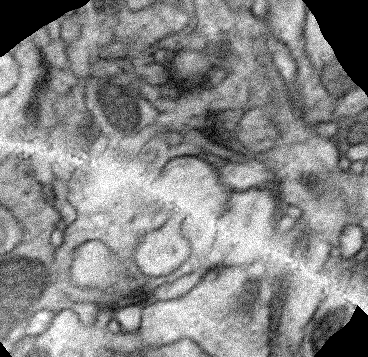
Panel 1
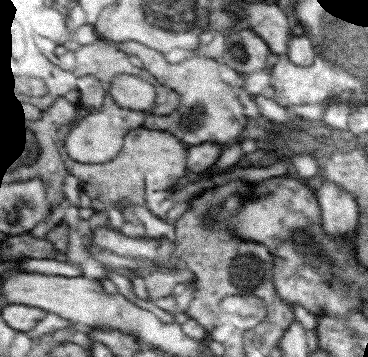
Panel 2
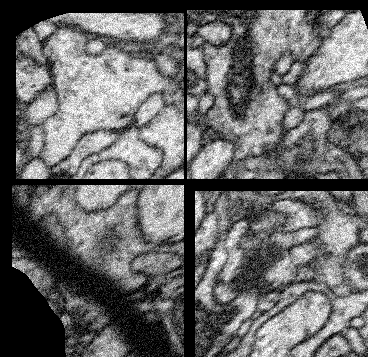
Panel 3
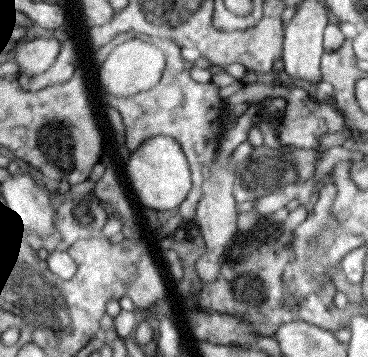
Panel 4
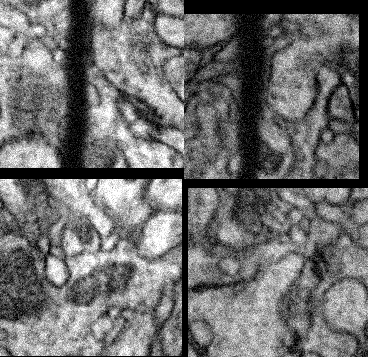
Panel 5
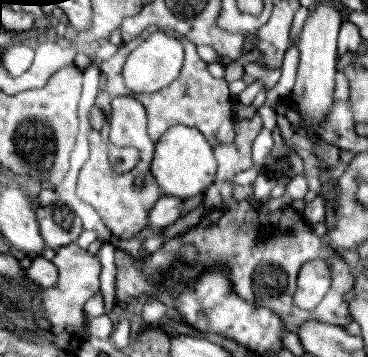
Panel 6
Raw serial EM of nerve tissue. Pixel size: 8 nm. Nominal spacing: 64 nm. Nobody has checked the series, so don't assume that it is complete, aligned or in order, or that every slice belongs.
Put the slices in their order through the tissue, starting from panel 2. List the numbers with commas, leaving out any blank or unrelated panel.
2, 6, 4, 1, 3, 5

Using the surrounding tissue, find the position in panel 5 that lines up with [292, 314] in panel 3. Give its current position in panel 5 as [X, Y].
[281, 81]

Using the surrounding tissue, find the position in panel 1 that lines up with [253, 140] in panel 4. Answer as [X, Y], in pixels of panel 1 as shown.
[102, 142]

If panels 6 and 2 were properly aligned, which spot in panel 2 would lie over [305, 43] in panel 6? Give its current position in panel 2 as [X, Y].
[33, 277]

